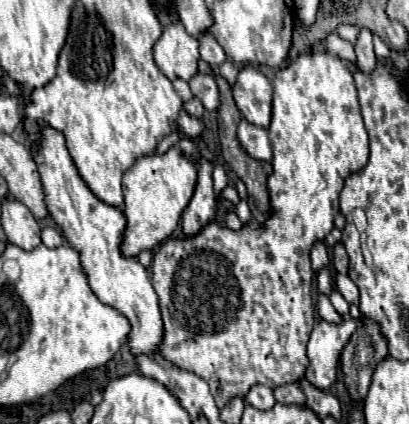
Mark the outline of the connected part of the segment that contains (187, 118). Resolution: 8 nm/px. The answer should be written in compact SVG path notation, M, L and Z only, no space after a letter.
M184 109L180 111L180 117L178 117L178 129L186 131L188 135L202 135L204 131L204 121L202 119L196 119L192 115L188 115Z

